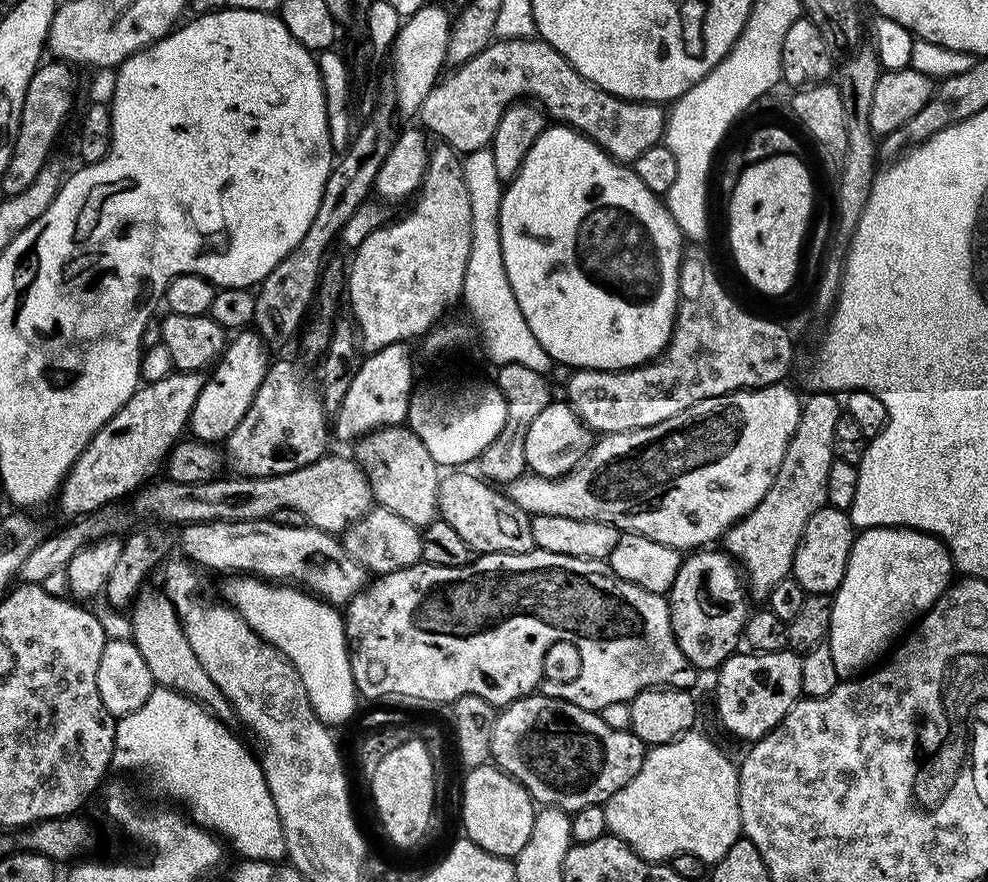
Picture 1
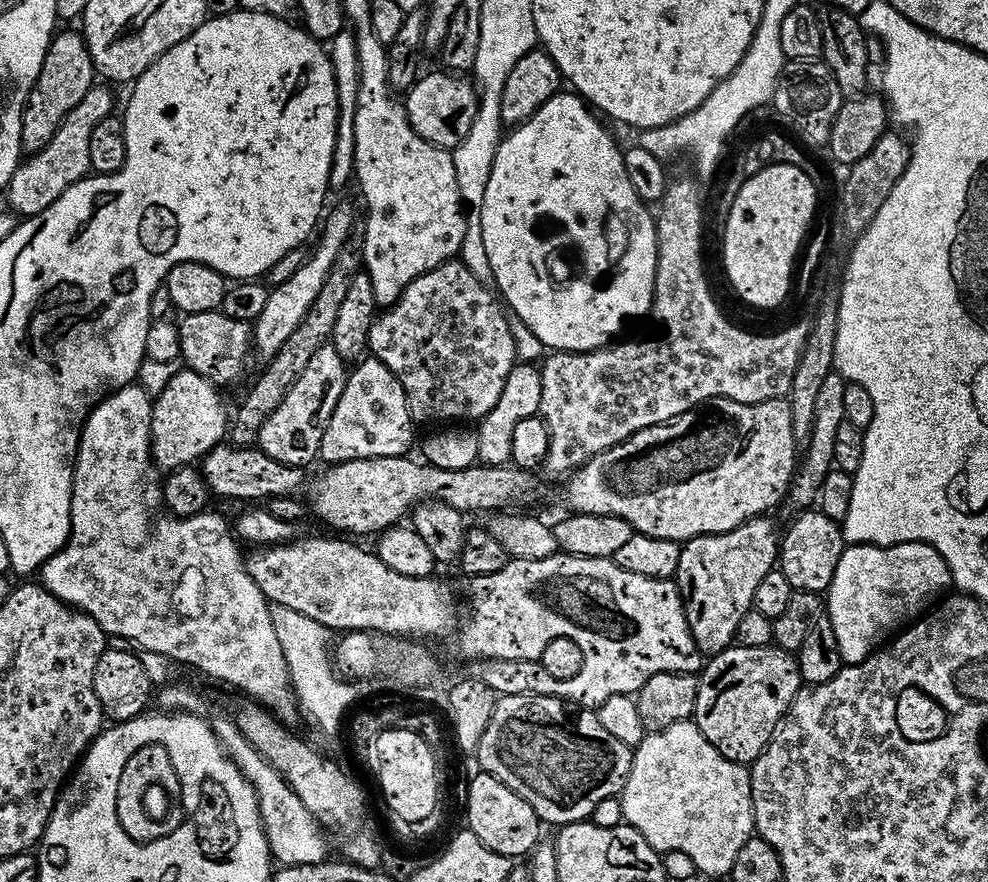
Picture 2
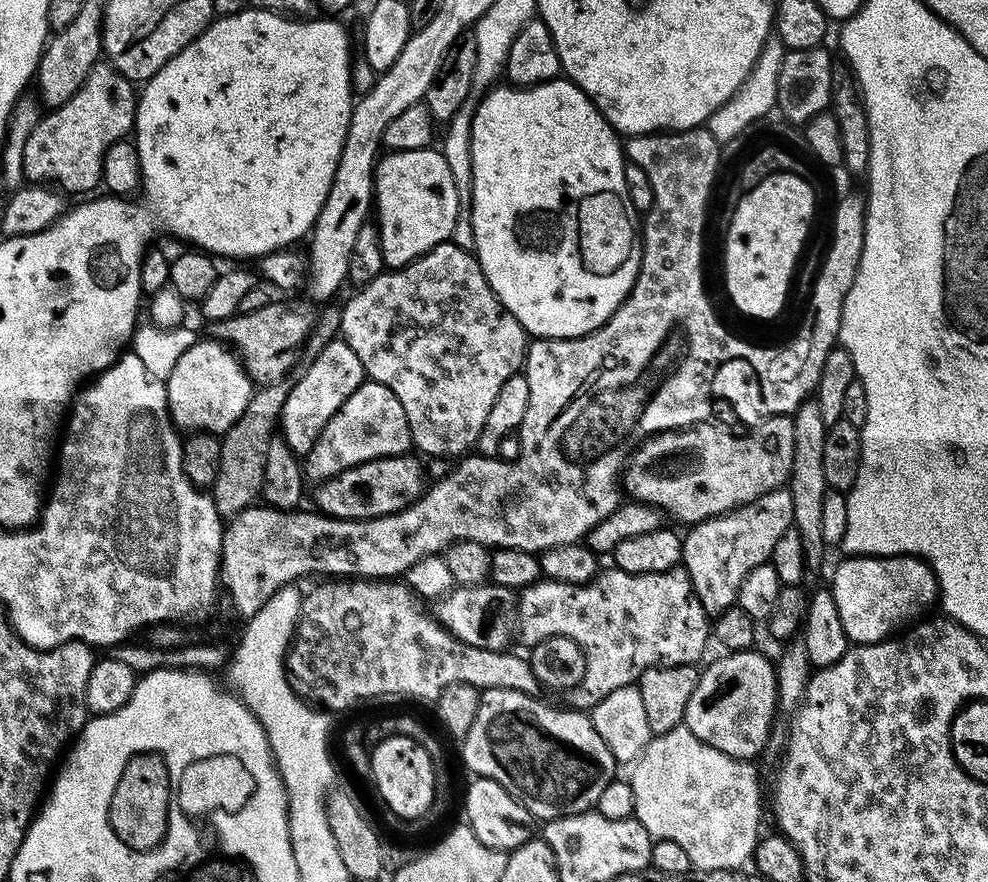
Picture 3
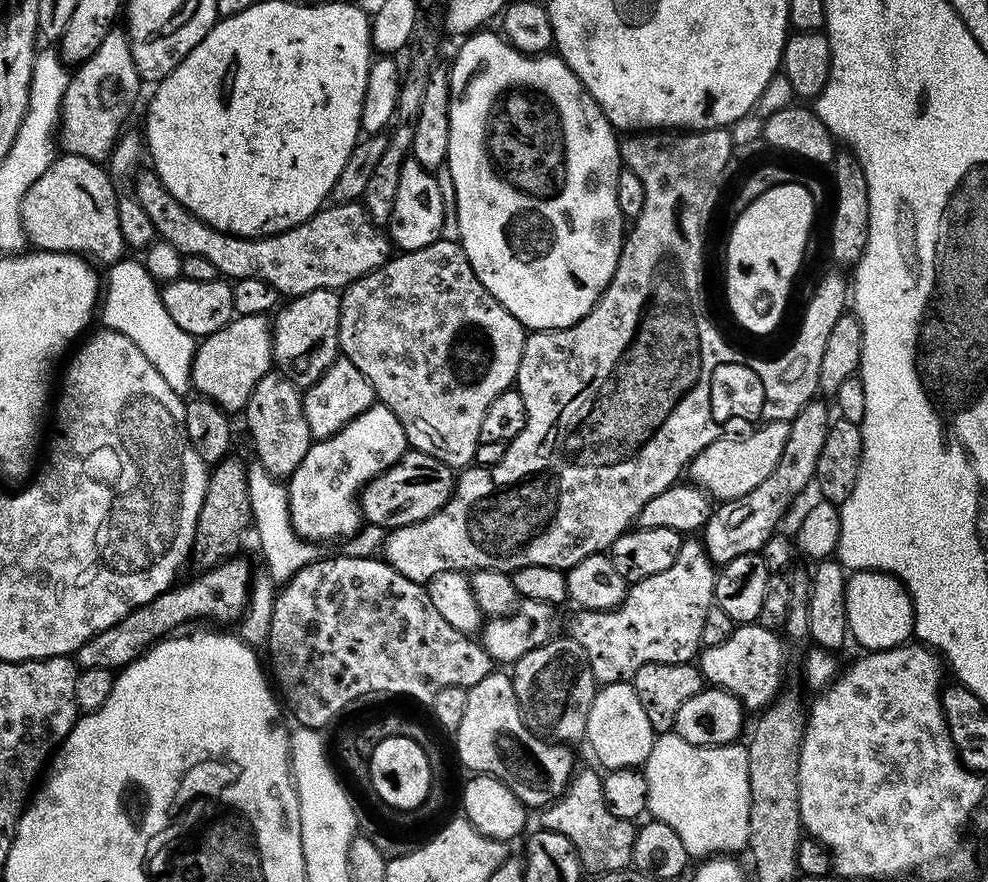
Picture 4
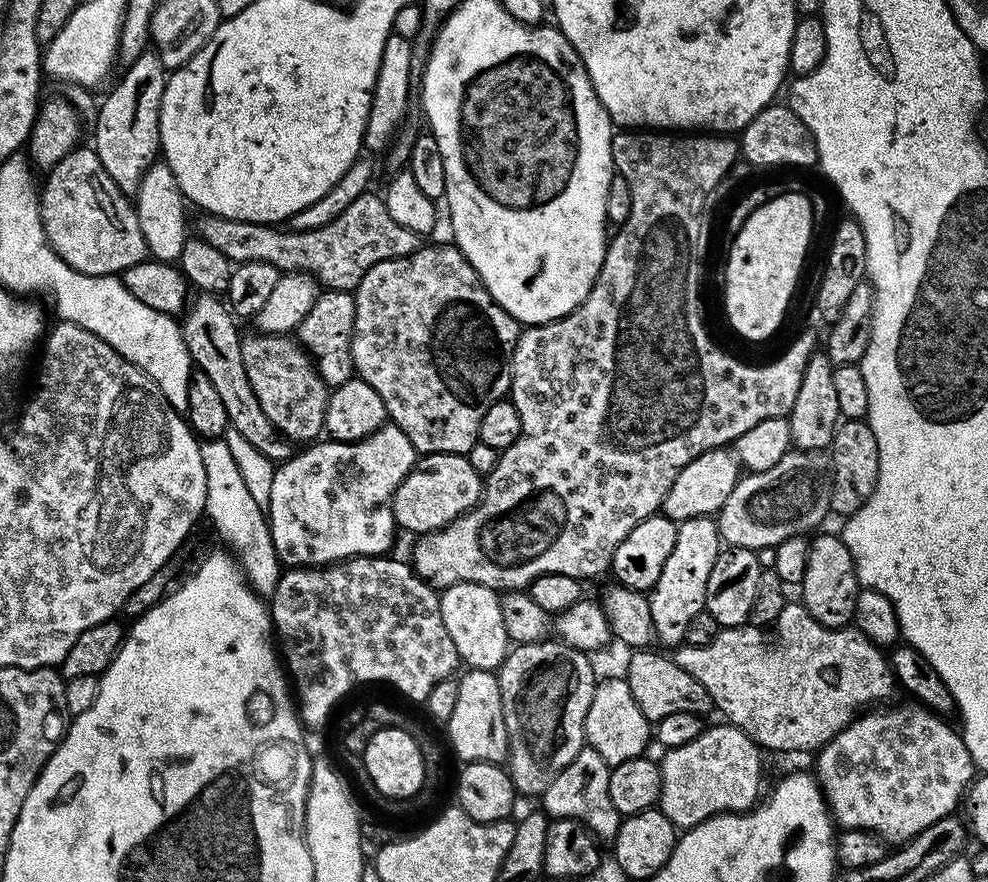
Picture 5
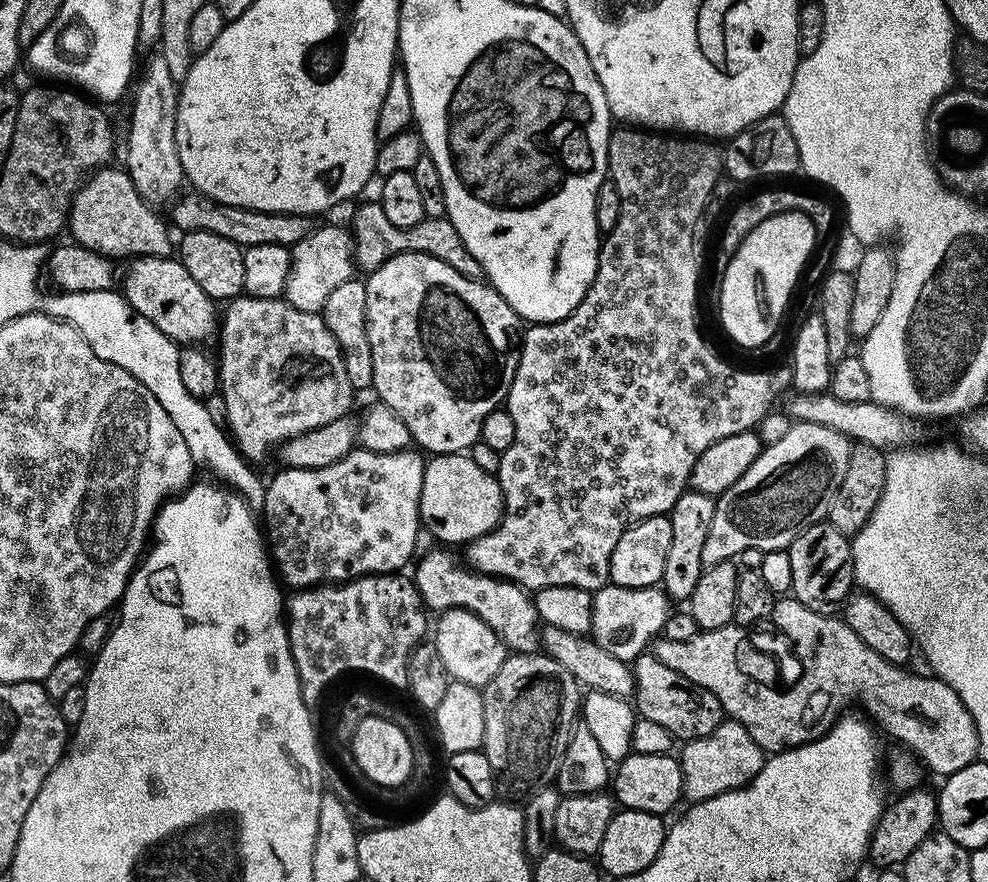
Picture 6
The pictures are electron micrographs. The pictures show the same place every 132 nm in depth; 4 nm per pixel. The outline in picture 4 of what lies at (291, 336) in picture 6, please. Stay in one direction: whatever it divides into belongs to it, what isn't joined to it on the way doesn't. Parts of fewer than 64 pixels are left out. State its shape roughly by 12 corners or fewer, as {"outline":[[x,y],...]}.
{"outline":[[277,371],[242,409],[255,459],[291,476],[314,443],[301,389]]}

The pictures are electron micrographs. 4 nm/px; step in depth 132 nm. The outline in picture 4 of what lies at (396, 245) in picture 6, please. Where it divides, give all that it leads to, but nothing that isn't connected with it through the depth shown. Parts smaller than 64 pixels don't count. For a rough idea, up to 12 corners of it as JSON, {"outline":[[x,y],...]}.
{"outline":[[141,167],[134,194],[159,239],[229,281],[284,298],[343,290],[390,258],[360,202],[293,228],[203,224]]}

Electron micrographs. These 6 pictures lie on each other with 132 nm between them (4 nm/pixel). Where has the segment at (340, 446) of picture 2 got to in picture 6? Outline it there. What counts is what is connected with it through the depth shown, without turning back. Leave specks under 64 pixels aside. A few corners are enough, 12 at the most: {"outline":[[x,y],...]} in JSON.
{"outline":[[357,447],[267,481],[299,590],[404,570],[425,457]]}

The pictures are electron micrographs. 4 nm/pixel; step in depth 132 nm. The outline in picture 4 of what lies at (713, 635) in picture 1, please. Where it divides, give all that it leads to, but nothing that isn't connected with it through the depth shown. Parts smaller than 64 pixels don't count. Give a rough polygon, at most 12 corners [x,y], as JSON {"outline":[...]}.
{"outline":[[814,398],[789,423],[766,482],[713,507],[713,565],[760,552],[815,481],[830,423]]}

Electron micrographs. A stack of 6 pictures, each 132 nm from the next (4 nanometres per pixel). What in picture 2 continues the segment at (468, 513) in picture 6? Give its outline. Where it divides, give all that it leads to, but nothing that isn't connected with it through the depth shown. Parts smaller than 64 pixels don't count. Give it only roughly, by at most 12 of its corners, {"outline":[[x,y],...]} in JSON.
{"outline":[[221,442],[200,469],[209,493],[267,502],[305,487],[305,469]]}

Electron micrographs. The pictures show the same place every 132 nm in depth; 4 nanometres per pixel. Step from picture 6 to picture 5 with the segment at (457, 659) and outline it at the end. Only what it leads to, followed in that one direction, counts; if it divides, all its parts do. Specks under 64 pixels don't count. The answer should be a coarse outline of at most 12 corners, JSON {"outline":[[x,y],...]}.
{"outline":[[458,582],[439,593],[442,622],[469,669],[510,651],[497,589]]}

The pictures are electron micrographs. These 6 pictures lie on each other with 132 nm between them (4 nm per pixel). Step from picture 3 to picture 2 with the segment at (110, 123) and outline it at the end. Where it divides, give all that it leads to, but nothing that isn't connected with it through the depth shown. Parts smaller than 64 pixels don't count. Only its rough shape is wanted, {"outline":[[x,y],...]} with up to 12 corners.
{"outline":[[91,88],[54,138],[17,164],[13,213],[36,216],[89,175],[90,138],[114,112]]}

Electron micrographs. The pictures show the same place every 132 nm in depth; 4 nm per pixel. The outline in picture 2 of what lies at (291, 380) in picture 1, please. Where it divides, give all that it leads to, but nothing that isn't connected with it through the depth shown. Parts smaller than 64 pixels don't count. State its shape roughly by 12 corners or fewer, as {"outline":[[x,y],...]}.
{"outline":[[317,350],[266,418],[258,447],[308,466],[342,398],[346,361]]}

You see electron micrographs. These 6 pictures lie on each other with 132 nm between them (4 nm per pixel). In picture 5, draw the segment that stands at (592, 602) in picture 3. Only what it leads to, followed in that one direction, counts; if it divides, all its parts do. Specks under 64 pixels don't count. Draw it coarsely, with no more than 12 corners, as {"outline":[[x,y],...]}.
{"outline":[[677,523],[674,550],[647,593],[657,641],[684,644],[704,611],[720,525]]}

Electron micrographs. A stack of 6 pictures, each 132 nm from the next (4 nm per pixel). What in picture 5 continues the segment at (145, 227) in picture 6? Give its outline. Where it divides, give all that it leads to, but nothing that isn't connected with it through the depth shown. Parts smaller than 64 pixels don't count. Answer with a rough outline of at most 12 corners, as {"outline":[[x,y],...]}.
{"outline":[[95,147],[47,173],[50,246],[91,276],[149,259],[129,197]]}

